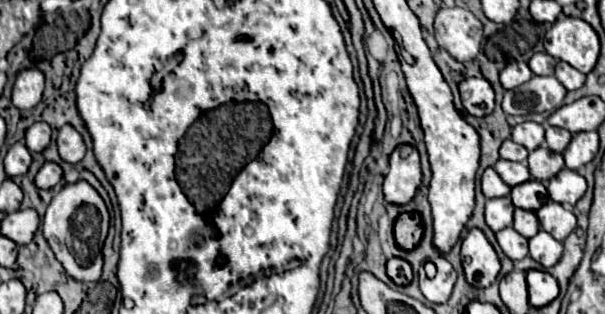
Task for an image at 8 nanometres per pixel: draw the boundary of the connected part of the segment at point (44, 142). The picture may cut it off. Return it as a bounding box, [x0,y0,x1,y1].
[25,123,51,153]

